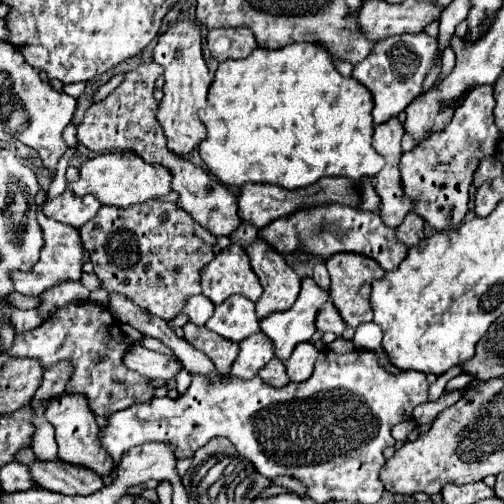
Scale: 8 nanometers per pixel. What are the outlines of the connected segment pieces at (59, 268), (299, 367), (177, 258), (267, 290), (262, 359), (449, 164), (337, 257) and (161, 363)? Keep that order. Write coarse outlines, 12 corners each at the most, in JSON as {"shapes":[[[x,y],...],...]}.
{"shapes":[[[35,201],[45,246],[27,272],[11,272],[15,292],[39,296],[81,278],[81,240]],[[299,344],[283,362],[291,382],[303,382],[313,372],[317,350]],[[177,204],[103,206],[93,272],[163,320],[215,256]],[[263,240],[249,246],[263,286],[257,316],[291,308],[301,278]],[[263,332],[241,342],[231,376],[249,380],[273,358]],[[491,86],[401,156],[403,194],[435,230],[469,210],[473,172],[503,138]],[[369,256],[327,260],[331,300],[345,324],[373,320],[371,284],[385,270]],[[133,344],[123,364],[147,378],[173,380],[181,364]]]}

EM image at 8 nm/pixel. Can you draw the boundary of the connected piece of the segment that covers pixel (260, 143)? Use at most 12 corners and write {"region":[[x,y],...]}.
{"region":[[317,44],[221,62],[227,186],[375,176],[373,100]]}

